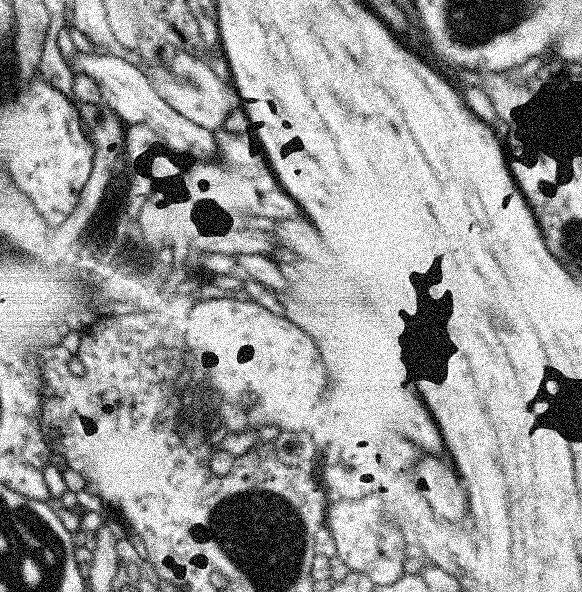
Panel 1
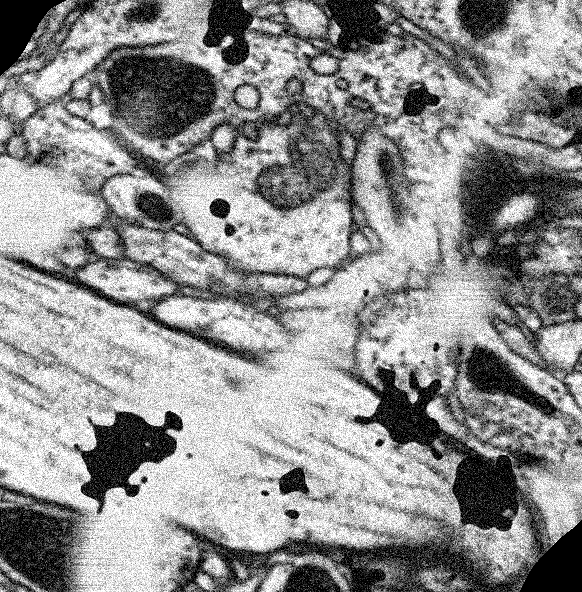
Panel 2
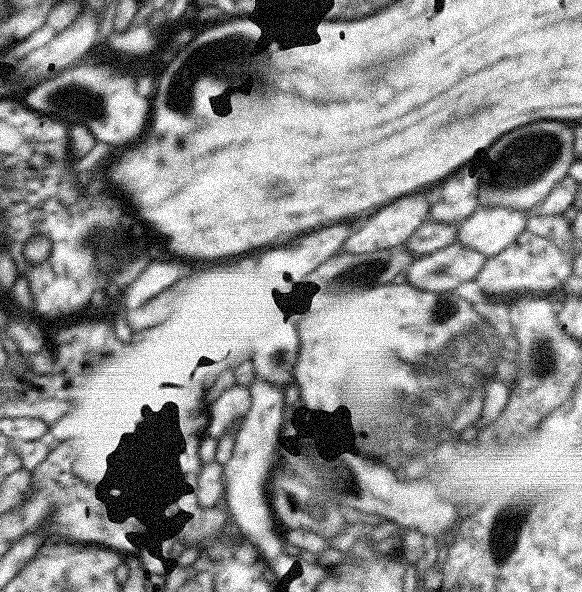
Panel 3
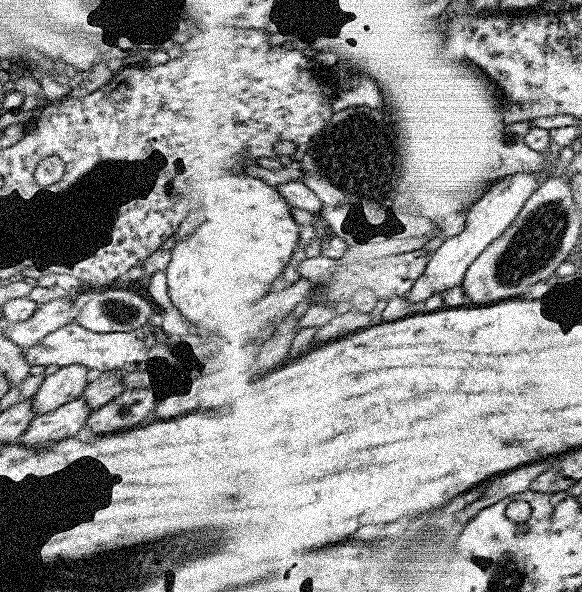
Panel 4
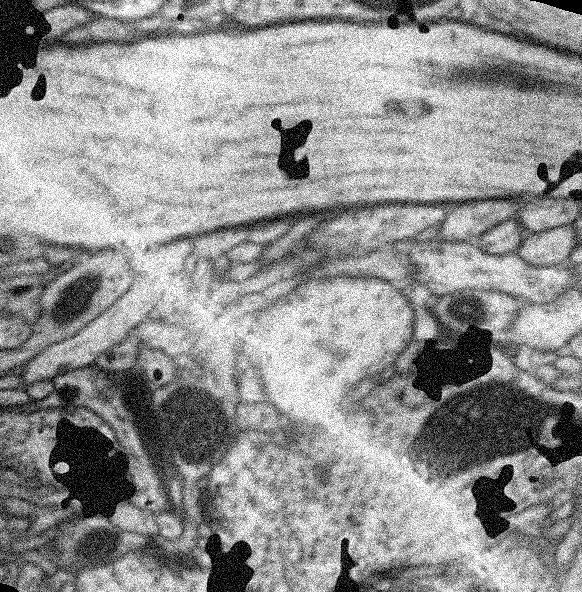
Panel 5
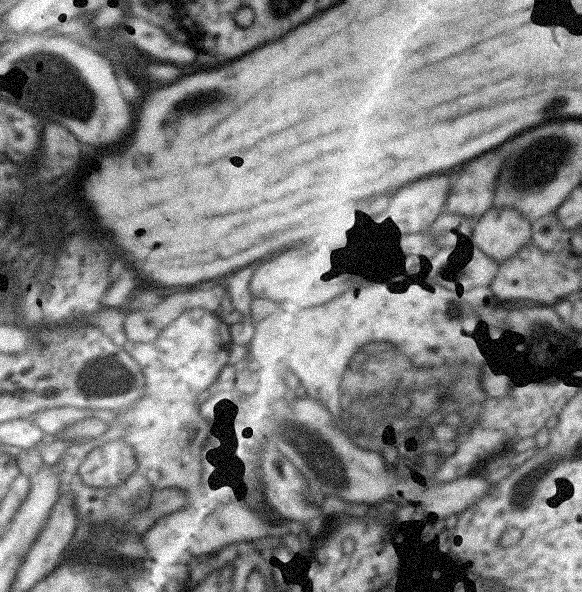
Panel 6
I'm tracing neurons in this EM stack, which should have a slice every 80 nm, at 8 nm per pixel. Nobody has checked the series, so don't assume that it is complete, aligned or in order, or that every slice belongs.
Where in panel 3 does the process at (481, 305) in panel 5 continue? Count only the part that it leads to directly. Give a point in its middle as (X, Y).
(437, 271)

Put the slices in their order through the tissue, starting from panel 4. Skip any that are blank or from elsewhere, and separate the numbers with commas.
4, 5, 1, 2, 6, 3

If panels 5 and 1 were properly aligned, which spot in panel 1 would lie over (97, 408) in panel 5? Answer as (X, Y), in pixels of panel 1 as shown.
(95, 161)

